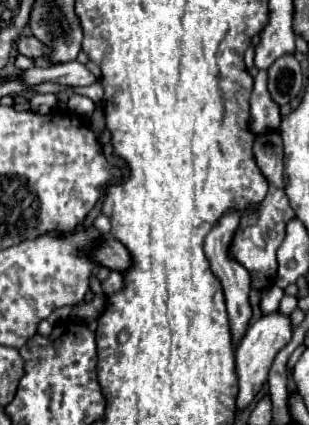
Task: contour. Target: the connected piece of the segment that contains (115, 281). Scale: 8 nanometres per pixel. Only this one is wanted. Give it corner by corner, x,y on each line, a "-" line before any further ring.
111,271
109,277
101,283
101,287
103,287
103,291
105,291
107,295
113,295
115,291
119,291
119,289
123,287
123,275
121,275
119,271

